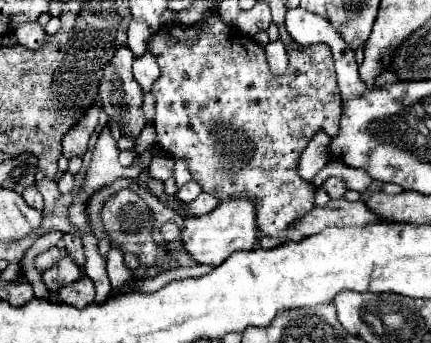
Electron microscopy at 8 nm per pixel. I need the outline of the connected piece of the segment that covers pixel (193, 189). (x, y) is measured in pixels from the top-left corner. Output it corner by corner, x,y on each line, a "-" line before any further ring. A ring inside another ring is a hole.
190,180
188,184
184,184
184,186
178,190
178,194
176,194
176,196
178,196
182,202
192,202
200,192
202,192
200,184
198,184
196,180

